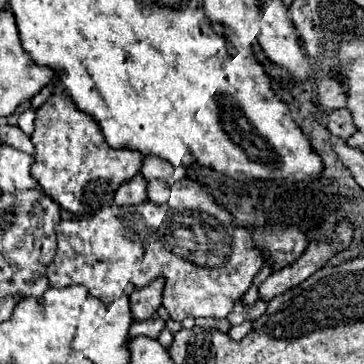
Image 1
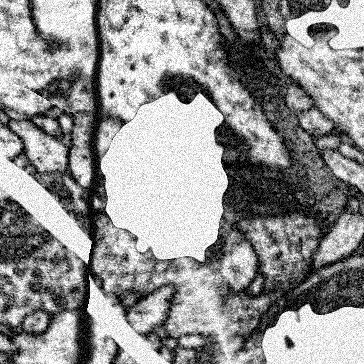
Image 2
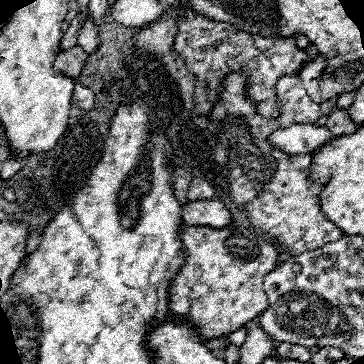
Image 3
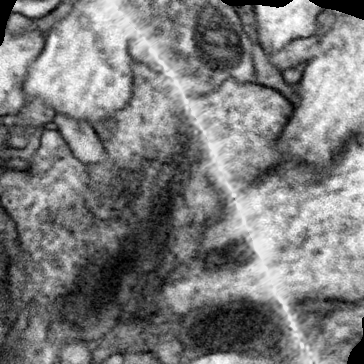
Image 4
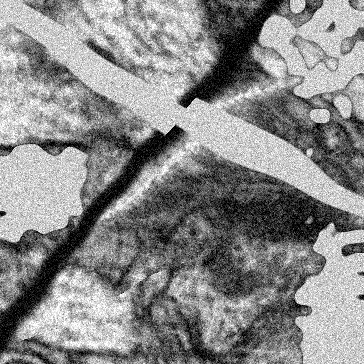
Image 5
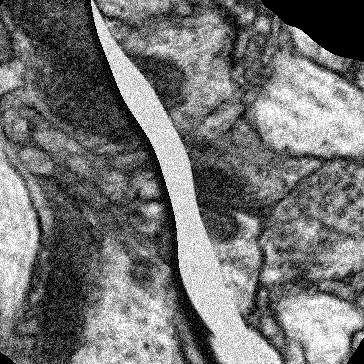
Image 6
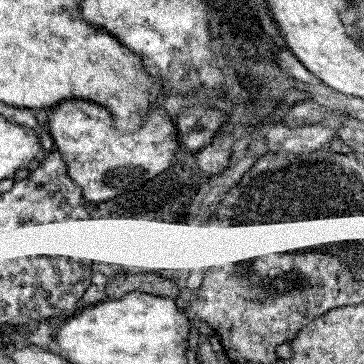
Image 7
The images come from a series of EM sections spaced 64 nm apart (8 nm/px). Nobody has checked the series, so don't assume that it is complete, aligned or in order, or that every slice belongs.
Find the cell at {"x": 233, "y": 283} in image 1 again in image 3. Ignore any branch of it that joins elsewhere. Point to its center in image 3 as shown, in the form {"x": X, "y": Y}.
{"x": 276, "y": 194}

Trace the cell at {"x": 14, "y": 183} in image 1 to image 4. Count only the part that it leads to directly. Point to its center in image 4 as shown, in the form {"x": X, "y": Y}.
{"x": 298, "y": 51}

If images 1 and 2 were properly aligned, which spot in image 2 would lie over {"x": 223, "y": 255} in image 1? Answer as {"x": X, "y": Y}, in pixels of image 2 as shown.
{"x": 221, "y": 257}

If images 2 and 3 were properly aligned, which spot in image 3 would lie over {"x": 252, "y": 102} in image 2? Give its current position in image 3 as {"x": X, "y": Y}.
{"x": 105, "y": 135}

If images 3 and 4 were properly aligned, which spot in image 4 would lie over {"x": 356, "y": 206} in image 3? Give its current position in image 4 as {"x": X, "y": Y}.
{"x": 106, "y": 71}

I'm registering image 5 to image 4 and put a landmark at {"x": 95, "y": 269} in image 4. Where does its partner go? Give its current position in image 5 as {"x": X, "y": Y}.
{"x": 267, "y": 219}

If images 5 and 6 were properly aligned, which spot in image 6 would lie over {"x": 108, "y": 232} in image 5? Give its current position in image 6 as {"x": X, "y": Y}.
{"x": 223, "y": 169}

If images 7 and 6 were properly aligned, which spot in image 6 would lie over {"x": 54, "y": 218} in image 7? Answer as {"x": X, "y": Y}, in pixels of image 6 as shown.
{"x": 305, "y": 225}

